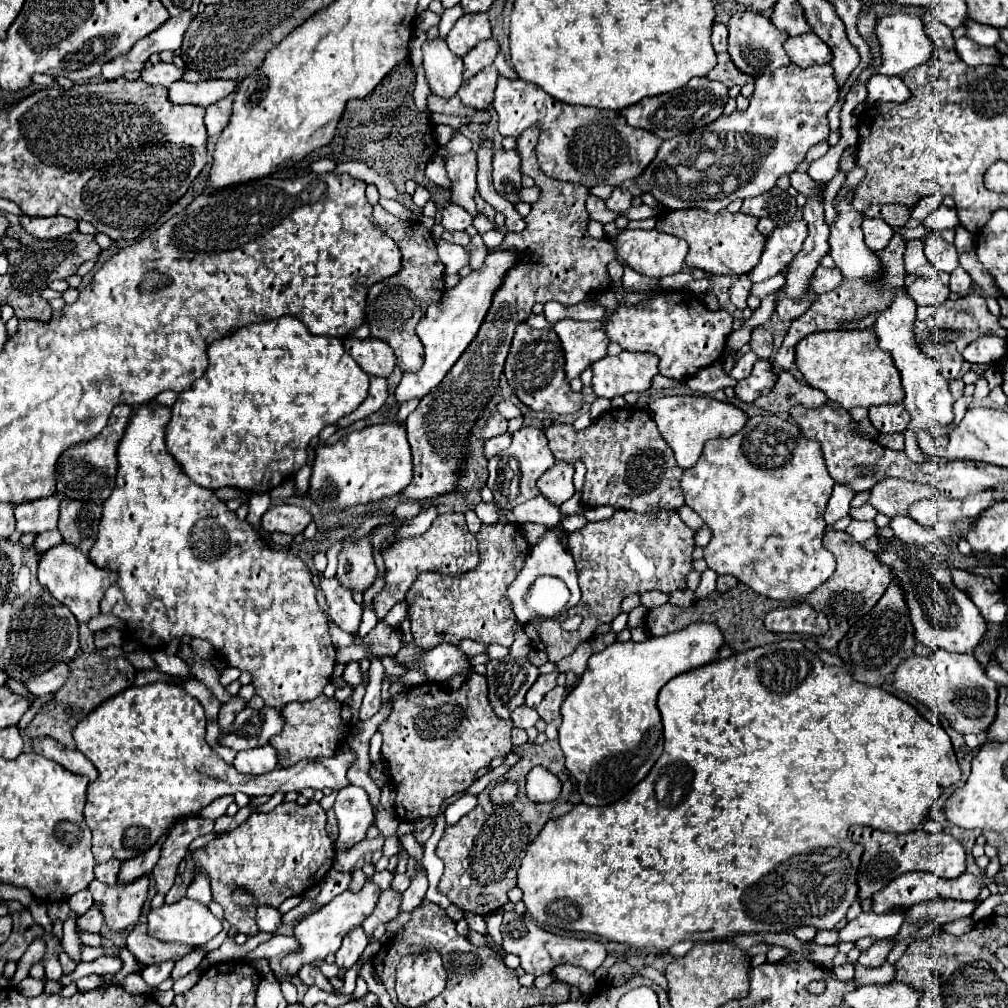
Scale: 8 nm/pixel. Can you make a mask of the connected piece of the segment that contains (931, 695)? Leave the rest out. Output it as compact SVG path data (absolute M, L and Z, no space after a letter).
M936 650L930 656L912 654L896 668L892 686L946 716L950 726L960 734L984 734L996 718L998 684L984 674L972 654L952 654L944 650Z

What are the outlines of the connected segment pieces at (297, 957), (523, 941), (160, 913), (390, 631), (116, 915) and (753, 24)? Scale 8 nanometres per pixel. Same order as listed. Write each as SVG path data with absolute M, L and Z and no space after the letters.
M366 880L364 888L362 888L360 892L350 892L350 890L346 890L346 892L342 892L342 894L338 894L332 902L328 902L326 906L322 906L318 912L308 914L304 920L300 920L300 922L296 924L294 936L296 936L296 940L300 942L302 948L300 948L298 952L288 954L288 956L282 960L282 968L284 968L286 972L292 972L292 974L294 974L294 972L298 972L304 964L312 964L312 962L318 960L318 958L322 960L322 958L326 958L328 954L334 954L334 952L340 948L342 938L344 938L352 928L360 926L360 924L364 922L364 918L374 912L376 904L378 904L378 898L380 898L380 892L382 892L382 890L380 890L372 880Z
M504 912L504 922L500 926L502 932L502 948L508 954L516 954L522 960L522 968L534 976L540 976L544 972L550 972L552 968L560 966L560 964L572 964L572 966L580 966L586 968L590 972L594 972L596 968L602 966L604 958L606 958L606 948L602 942L586 938L568 938L568 936L556 936L550 934L546 930L542 930L540 926L536 926L536 922L532 920L530 914L516 914L516 912Z
M182 898L148 914L148 934L164 942L202 946L220 934L222 922L198 900Z
M378 622L372 632L368 632L364 638L356 638L352 646L338 648L338 662L348 664L348 662L358 662L372 654L374 658L384 658L384 656L396 656L396 652L402 648L405 641L399 628L392 627L386 622Z
M144 874L134 882L114 886L94 880L88 888L94 896L94 904L102 906L102 914L110 930L120 932L126 930L130 924L138 922L142 904L148 896L148 884L150 874Z
M734 12L728 22L728 54L732 62L736 64L738 70L750 76L760 76L766 72L774 72L776 68L788 66L790 58L786 56L782 44L786 42L788 34L778 30L772 20L764 14L754 14L754 12Z

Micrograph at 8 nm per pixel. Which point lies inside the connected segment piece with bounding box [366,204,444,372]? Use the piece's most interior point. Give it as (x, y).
(395, 305)

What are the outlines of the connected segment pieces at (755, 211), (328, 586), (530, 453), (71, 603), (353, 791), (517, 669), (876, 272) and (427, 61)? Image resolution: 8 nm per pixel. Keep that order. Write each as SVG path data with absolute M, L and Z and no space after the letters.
M774 186L772 190L760 196L744 200L740 212L756 216L756 218L772 218L778 224L784 224L794 220L794 214L798 212L798 208L796 208L796 200L788 192Z
M322 578L320 588L326 596L330 620L338 624L344 632L356 632L362 618L362 606L352 600L352 594L342 588L336 578Z
M524 426L518 432L512 434L512 444L504 450L498 452L490 462L488 462L488 482L486 486L492 490L494 500L504 508L504 510L512 510L518 504L538 496L538 488L536 488L536 480L554 466L554 456L548 448L548 440L542 428L534 428L534 426Z
M62 542L60 546L54 546L42 554L38 564L38 580L58 602L70 608L80 624L88 624L90 618L100 614L100 600L104 596L104 590L112 586L118 576L112 570L98 568L80 548L72 548L72 544Z
M348 786L338 792L334 802L334 814L338 820L338 840L336 850L344 852L354 848L366 838L366 830L374 822L374 812L368 802L368 794L358 786Z
M506 656L500 660L490 660L486 668L490 704L500 718L508 718L512 710L524 704L524 696L536 682L540 672L526 656Z
M850 190L836 204L836 220L830 224L830 238L828 238L828 242L830 242L830 256L834 258L836 266L842 272L842 276L848 278L848 280L880 278L880 272L882 272L880 262L874 256L874 252L868 250L866 244L864 244L864 236L862 236L862 228L860 228L864 216L862 216L862 212L858 212L858 210L852 208L852 198L854 198L854 190Z
M444 36L426 40L422 44L422 52L430 90L444 98L454 96L462 84L462 70L464 70L462 58L450 52Z

